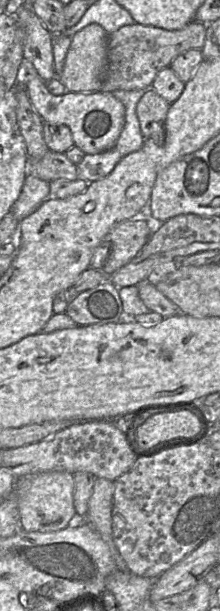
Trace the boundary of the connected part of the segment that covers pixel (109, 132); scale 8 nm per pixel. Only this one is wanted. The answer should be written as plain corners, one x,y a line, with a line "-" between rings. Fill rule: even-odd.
24,58
18,70
17,83
19,82
26,88
30,102
44,123
69,127
74,145
85,154
99,154
115,148
125,124
125,106
111,92
67,92
60,96
53,95
32,63

